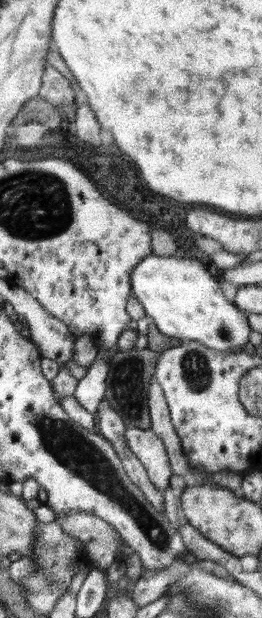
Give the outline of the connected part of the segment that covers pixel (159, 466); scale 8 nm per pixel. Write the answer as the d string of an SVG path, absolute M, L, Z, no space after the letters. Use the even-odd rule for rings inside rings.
M127 427L124 437L129 450L141 461L154 487L164 491L169 486L172 471L163 441L151 429L138 427Z

